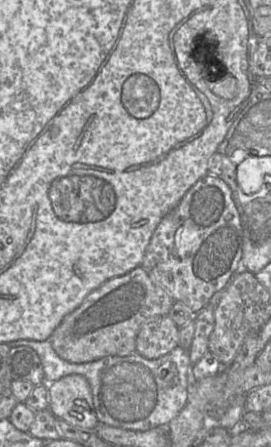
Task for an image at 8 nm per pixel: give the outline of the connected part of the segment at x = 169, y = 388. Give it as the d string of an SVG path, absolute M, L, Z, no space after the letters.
M49 340L19 341L22 347L29 347L38 354L46 384L72 374L82 375L87 379L99 423L135 431L167 426L188 401L188 374L192 363L188 350L180 345L157 359L146 359L133 353L127 356L107 356L87 363L71 363L58 356Z

